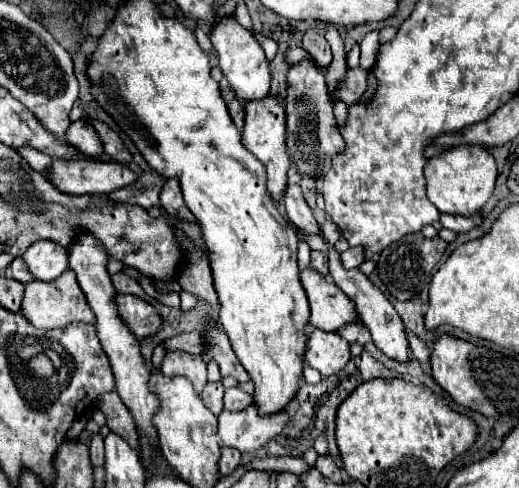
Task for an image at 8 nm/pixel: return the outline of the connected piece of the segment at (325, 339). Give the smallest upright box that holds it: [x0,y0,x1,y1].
[306,329,350,377]

